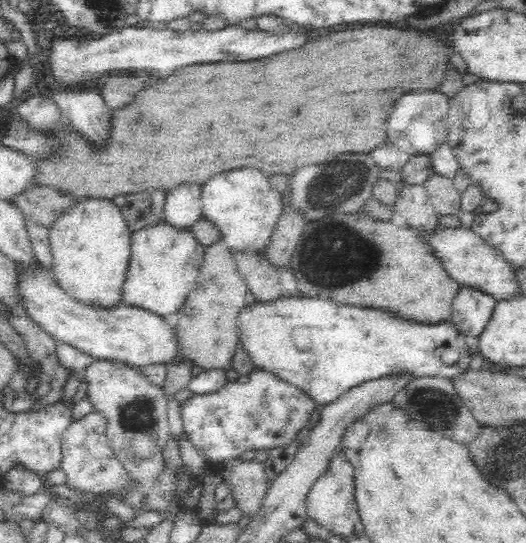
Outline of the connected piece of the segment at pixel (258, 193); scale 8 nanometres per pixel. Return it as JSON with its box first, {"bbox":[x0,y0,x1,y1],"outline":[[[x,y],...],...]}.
{"bbox":[200,168,284,250],"outline":[[[235,168],[211,176],[203,182],[200,201],[203,217],[221,228],[228,247],[252,250],[261,250],[267,244],[269,233],[275,228],[284,208],[281,193],[271,188],[269,177],[253,168]]]}

